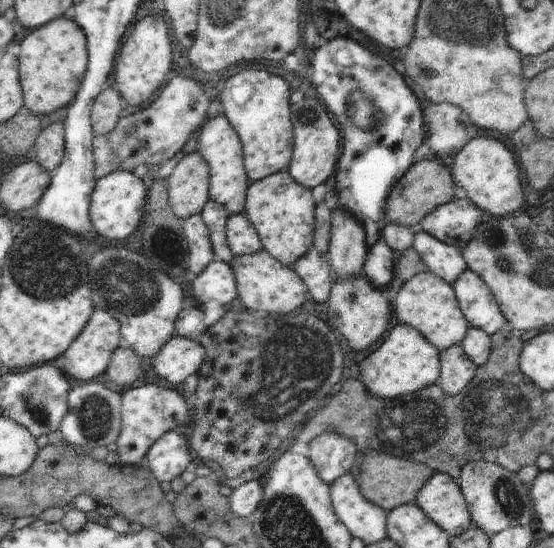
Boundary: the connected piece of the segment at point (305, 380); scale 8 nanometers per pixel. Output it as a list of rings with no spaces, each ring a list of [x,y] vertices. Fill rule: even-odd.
[[[246,311],[227,312],[213,326],[210,326],[201,335],[198,341],[206,350],[206,357],[202,369],[197,373],[198,385],[196,388],[196,421],[192,429],[189,447],[196,451],[200,460],[216,461],[223,469],[223,478],[236,479],[242,475],[249,475],[250,468],[260,465],[262,461],[270,459],[277,455],[278,445],[287,437],[292,435],[294,427],[300,423],[303,425],[316,413],[322,405],[332,397],[332,394],[338,389],[340,377],[342,377],[343,351],[340,349],[340,336],[328,325],[328,323],[314,317],[311,314],[270,314],[266,317],[255,317]]]

